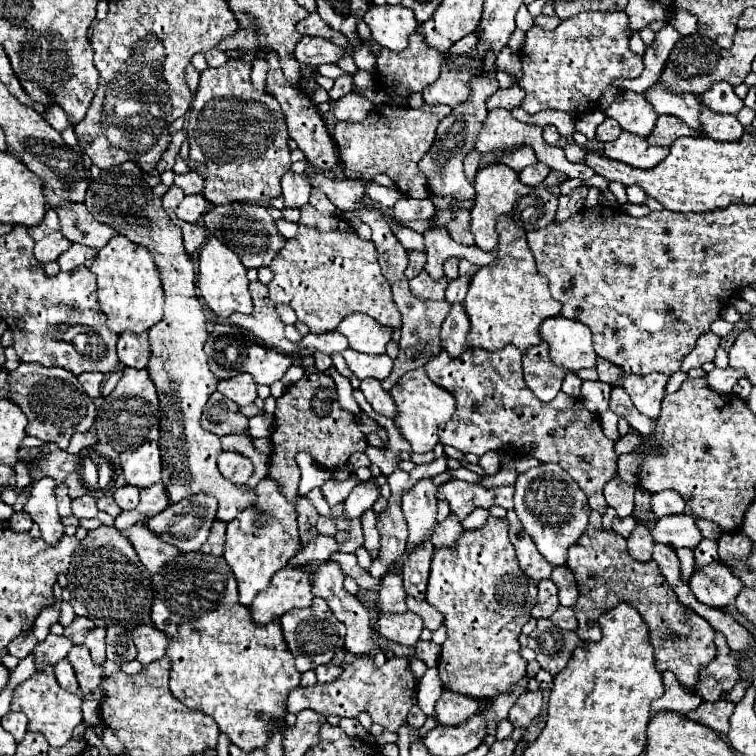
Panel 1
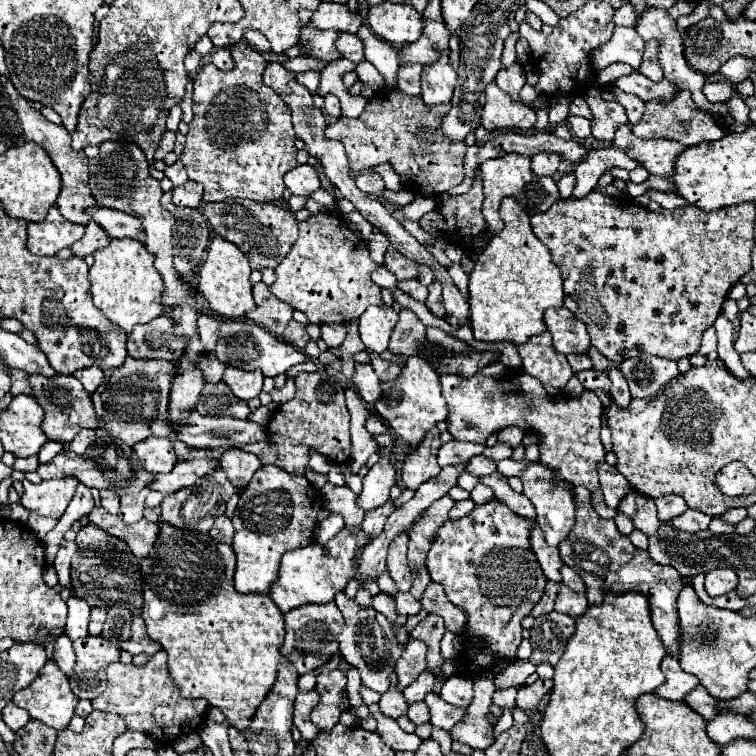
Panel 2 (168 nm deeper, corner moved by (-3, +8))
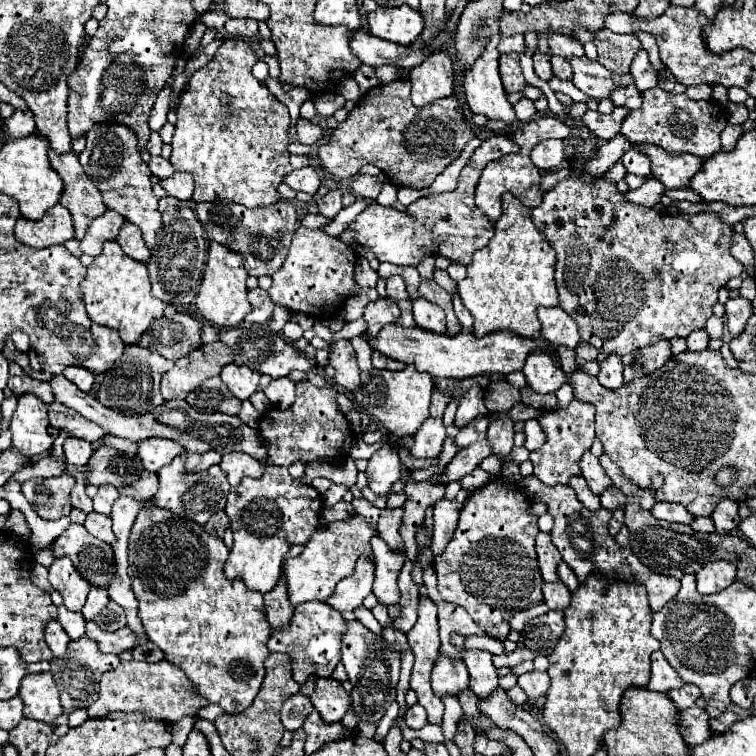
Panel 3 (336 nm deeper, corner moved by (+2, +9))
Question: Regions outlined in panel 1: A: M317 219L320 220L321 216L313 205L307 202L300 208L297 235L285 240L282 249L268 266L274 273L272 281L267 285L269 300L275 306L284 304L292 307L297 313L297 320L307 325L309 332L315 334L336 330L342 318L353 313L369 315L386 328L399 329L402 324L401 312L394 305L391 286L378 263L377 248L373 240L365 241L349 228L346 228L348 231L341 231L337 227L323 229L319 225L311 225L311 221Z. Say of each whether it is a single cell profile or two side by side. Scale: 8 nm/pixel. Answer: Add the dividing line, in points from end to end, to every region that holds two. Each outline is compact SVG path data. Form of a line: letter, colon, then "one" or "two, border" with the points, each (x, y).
A: one

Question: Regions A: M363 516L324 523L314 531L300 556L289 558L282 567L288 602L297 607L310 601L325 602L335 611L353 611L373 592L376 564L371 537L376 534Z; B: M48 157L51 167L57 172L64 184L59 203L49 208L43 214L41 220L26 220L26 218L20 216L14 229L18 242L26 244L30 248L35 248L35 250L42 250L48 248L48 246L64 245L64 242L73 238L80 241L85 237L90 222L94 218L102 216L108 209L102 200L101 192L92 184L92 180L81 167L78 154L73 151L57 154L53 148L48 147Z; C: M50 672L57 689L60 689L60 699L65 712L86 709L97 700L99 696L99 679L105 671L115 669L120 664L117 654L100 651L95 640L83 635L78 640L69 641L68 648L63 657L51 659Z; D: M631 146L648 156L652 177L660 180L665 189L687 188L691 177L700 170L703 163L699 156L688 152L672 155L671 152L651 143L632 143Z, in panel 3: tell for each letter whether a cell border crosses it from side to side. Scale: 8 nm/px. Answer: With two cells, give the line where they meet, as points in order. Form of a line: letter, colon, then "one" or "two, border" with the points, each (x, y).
A: two, border (372, 558), (362, 554), (356, 560), (353, 571), (335, 585), (334, 590), (325, 600)
B: two, border (59, 203), (70, 213), (75, 237)
C: one
D: one

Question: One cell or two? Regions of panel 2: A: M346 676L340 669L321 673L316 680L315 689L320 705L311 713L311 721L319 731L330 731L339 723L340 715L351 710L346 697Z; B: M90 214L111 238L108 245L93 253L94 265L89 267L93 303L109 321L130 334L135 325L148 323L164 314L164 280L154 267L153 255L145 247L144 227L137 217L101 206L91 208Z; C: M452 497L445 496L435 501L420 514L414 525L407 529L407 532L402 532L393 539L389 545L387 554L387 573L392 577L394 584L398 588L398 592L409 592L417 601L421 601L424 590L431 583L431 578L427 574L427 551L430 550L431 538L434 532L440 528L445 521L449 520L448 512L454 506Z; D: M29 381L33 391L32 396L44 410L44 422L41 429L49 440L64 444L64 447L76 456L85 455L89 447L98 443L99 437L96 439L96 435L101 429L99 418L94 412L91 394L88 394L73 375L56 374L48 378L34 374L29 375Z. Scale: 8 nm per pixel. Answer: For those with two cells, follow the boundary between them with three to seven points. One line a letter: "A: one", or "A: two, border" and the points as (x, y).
A: one
B: two, border (111, 238), (127, 236), (144, 244)
C: two, border (407, 532), (406, 561), (411, 577), (409, 591)
D: two, border (98, 431), (92, 428), (82, 428), (66, 446)

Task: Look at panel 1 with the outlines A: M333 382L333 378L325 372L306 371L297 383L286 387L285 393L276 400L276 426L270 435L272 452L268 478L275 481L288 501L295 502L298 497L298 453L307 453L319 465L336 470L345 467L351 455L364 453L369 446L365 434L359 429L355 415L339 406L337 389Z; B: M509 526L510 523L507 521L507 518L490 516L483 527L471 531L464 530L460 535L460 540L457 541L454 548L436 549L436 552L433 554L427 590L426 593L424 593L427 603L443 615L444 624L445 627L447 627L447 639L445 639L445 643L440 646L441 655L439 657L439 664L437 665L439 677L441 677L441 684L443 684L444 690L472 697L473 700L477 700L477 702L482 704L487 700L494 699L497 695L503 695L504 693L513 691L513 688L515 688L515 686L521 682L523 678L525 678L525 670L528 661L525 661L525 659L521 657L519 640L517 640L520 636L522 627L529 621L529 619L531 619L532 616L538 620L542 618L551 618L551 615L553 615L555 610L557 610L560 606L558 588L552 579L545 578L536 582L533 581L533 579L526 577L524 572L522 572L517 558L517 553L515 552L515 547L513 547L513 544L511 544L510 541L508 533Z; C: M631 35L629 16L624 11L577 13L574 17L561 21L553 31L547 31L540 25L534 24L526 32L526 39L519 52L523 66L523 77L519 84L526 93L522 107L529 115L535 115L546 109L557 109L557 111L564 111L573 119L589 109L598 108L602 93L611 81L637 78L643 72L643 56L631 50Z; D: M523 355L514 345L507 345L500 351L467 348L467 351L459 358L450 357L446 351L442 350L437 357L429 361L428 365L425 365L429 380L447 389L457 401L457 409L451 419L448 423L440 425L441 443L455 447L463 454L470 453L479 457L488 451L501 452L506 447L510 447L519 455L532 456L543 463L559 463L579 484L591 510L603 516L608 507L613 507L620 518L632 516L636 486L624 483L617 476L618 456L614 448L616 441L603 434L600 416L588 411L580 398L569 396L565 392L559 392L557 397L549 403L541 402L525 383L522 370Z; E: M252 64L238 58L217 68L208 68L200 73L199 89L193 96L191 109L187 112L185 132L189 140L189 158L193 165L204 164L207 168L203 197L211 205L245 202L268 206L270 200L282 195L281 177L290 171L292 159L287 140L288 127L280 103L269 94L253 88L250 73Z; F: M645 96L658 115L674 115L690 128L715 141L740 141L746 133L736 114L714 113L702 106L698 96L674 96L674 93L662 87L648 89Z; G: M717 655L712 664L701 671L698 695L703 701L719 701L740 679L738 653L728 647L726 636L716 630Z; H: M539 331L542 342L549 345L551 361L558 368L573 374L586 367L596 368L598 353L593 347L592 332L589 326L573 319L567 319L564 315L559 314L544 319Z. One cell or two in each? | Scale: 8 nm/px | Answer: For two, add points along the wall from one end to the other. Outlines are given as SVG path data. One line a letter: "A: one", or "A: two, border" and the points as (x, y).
A: one
B: two, border (537, 582), (536, 600), (530, 610), (532, 615)
C: one
D: two, border (616, 476), (602, 490), (608, 506)
E: one
F: two, border (702, 106), (699, 118), (703, 124), (703, 134)
G: one
H: one

